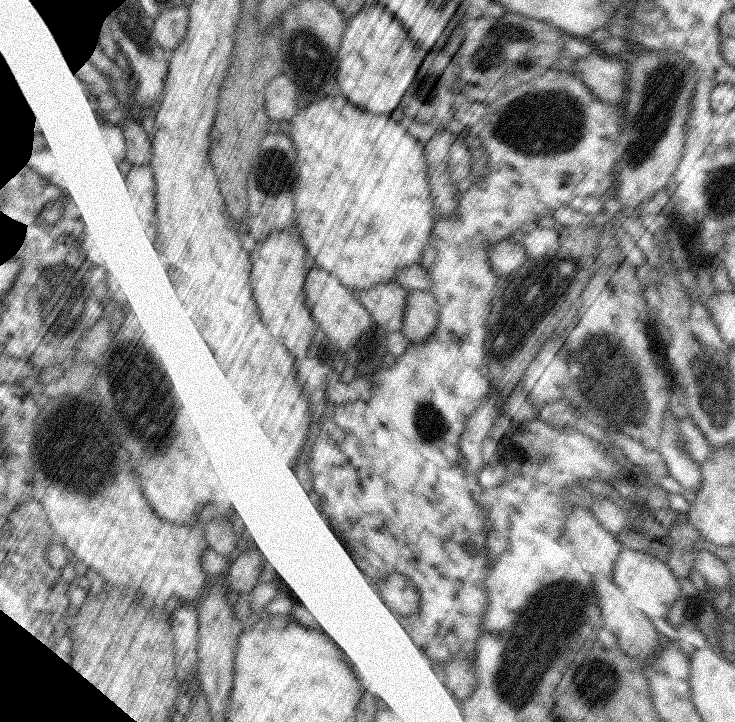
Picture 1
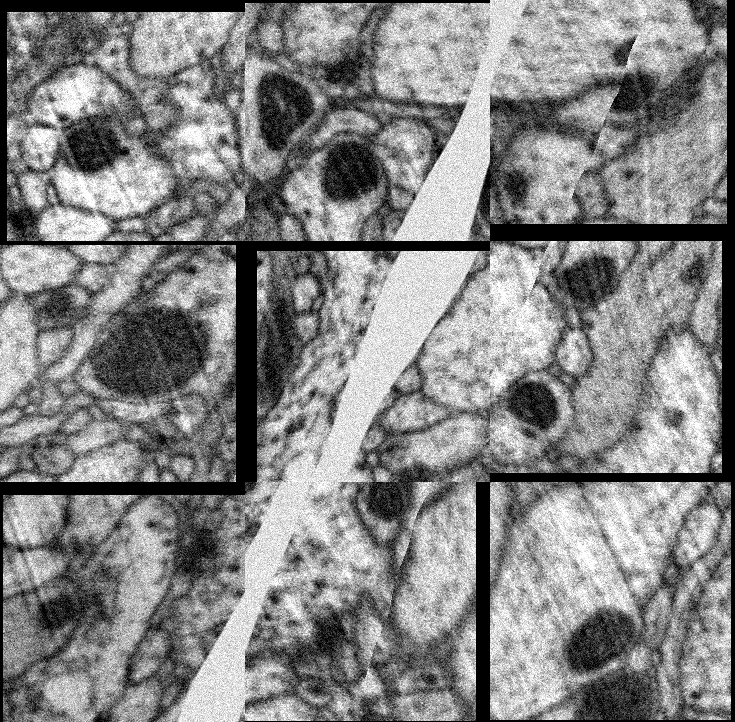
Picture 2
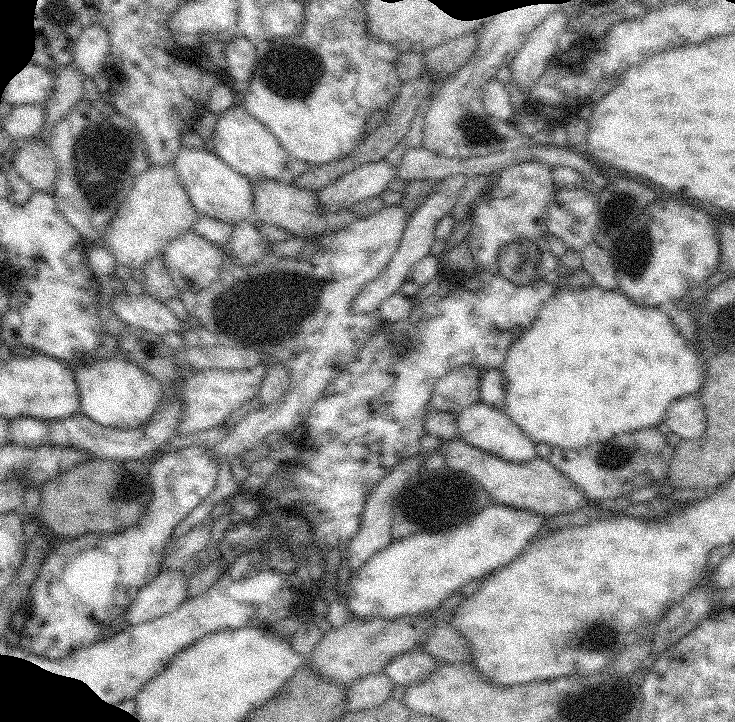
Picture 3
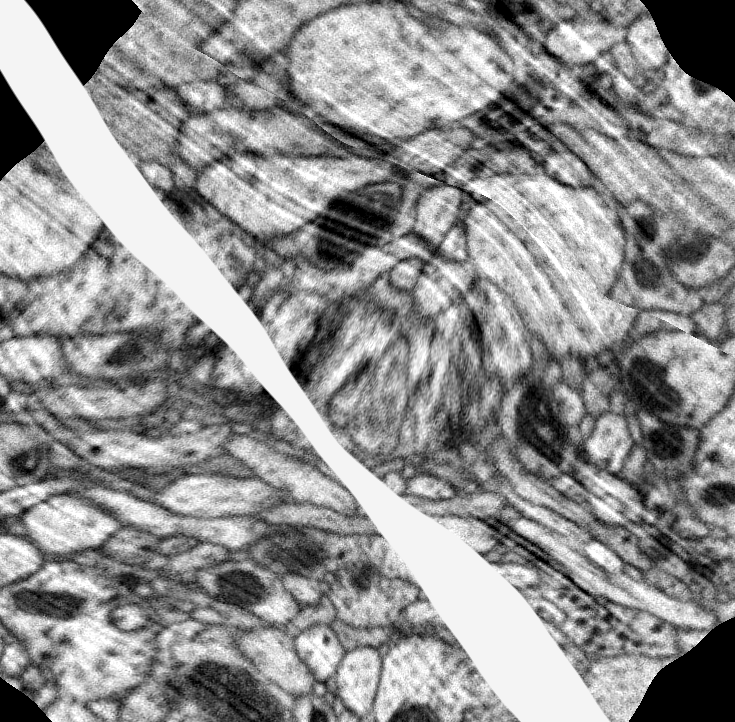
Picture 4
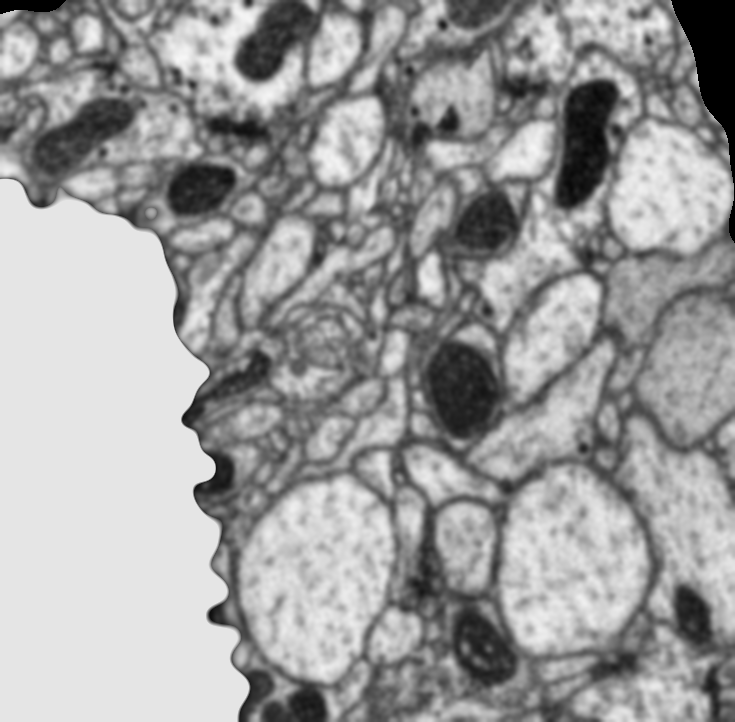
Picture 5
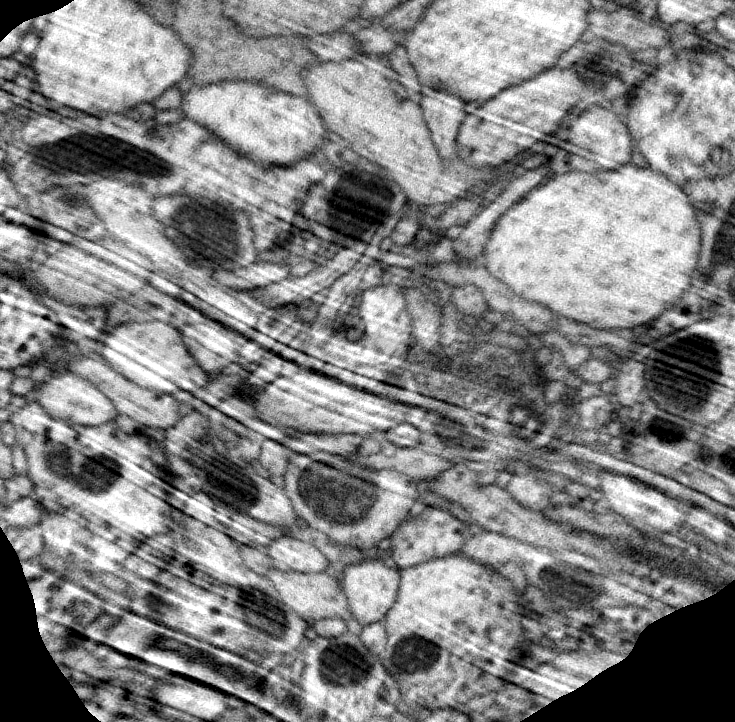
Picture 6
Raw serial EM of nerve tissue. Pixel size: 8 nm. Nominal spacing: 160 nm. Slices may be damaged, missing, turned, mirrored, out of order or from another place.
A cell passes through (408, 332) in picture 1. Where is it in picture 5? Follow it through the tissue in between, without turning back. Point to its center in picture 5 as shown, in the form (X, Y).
(323, 445)

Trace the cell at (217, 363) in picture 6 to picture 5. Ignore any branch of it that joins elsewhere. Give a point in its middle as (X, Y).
(362, 197)

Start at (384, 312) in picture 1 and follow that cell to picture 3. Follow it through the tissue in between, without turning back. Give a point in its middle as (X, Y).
(487, 428)

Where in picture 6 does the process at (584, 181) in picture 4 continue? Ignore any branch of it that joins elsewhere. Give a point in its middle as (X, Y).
(598, 140)

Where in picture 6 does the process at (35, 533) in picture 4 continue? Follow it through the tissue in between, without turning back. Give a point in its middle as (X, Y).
(150, 356)

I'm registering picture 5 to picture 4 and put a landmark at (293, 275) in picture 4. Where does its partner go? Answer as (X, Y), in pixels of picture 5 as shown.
(468, 320)

